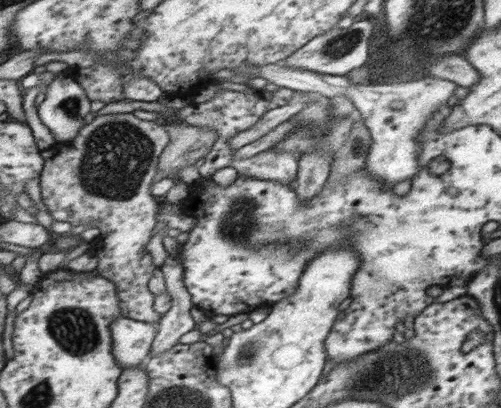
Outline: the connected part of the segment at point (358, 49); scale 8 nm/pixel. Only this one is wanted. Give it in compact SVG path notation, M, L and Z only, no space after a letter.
M358 17L348 28L335 27L328 30L327 34L313 37L306 42L293 55L281 62L285 67L297 67L324 75L344 76L349 70L359 68L367 62L369 56L369 36L373 28L366 18Z

